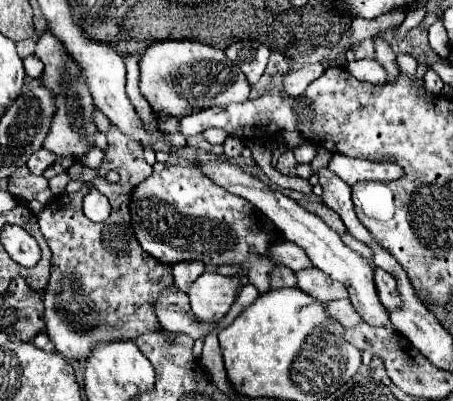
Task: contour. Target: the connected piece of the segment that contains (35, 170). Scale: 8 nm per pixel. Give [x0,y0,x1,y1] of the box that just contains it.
[28,148,56,174]

